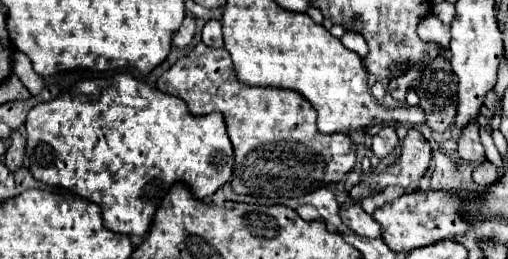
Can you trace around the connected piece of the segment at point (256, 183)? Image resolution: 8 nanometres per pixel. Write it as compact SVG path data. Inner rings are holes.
M196 44L196 48L180 58L170 70L166 70L160 78L156 88L164 94L172 94L182 98L188 104L192 116L204 116L214 110L222 112L228 136L234 144L234 174L232 174L232 188L236 194L252 194L264 198L294 198L310 194L320 186L328 186L340 182L356 164L356 144L346 134L320 134L316 128L316 114L312 106L302 98L298 92L284 90L284 88L270 88L270 86L248 86L242 84L230 60L226 48L210 48L206 44Z

